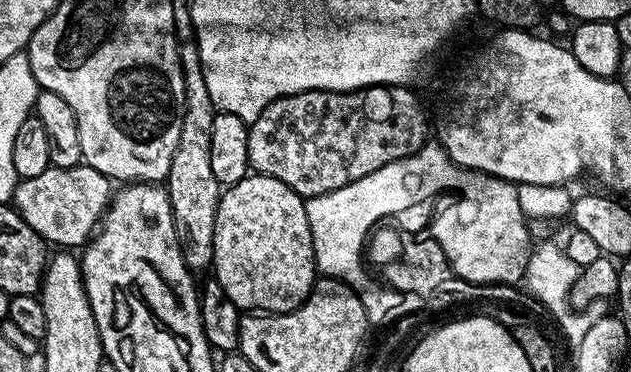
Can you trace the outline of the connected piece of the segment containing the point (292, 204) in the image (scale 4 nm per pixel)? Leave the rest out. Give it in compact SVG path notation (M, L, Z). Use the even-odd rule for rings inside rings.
M249 174L241 182L230 185L220 195L219 209L215 219L215 263L213 265L214 279L225 290L225 294L241 310L246 310L251 314L274 314L277 312L291 312L297 306L301 306L311 293L311 287L314 286L317 279L317 269L315 267L315 251L313 250L313 238L311 237L311 227L307 217L307 206L304 197L298 196L285 182L277 182L277 178L260 176L258 174Z

